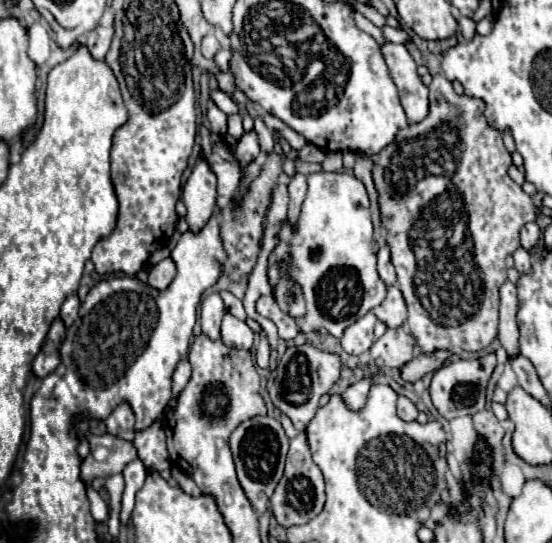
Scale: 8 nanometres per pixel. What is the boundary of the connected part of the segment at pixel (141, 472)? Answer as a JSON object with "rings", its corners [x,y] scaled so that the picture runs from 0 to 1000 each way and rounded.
{"rings":[[[246,845],[234,853],[223,866],[226,899],[221,912],[221,941],[217,941],[217,959],[228,963],[243,941],[246,930],[246,908],[263,890],[268,866],[254,845]]]}

